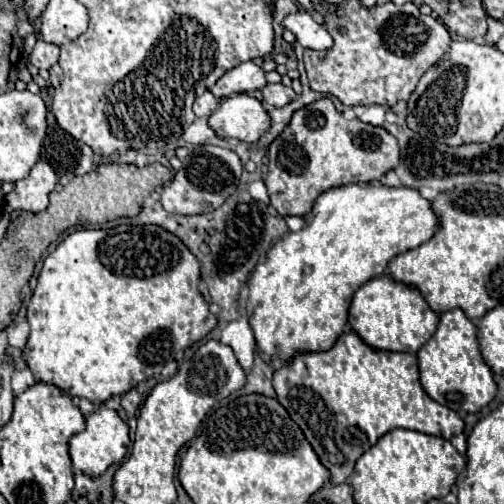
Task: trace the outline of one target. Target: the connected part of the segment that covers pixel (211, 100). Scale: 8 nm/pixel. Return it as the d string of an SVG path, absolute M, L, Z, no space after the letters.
M205 90L201 96L195 98L193 112L195 112L195 116L209 116L211 112L217 110L217 106L219 106L219 102L215 100L215 96L209 90Z

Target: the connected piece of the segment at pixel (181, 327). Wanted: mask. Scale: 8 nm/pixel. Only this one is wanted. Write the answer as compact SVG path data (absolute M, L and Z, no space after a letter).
M117 226L111 230L77 230L77 232L71 232L45 258L37 288L33 292L29 306L27 306L27 320L31 326L31 334L29 334L27 346L23 350L25 362L27 362L27 366L33 372L37 382L53 384L59 390L63 390L65 394L69 394L71 398L79 396L79 398L85 398L89 402L107 402L113 396L123 396L125 392L135 388L139 382L145 382L153 376L159 376L165 362L173 360L177 356L177 352L203 340L217 326L217 318L211 316L209 304L203 300L201 292L197 290L197 284L199 284L197 258L181 244L181 240L177 240L177 236L169 236L169 232L165 232L163 228L157 228L157 226Z

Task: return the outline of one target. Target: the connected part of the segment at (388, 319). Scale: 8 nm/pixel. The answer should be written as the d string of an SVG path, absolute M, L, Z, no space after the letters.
M381 276L363 284L353 294L349 306L349 324L353 332L375 350L415 354L433 336L437 322L439 316L427 306L415 288L399 284L389 276Z

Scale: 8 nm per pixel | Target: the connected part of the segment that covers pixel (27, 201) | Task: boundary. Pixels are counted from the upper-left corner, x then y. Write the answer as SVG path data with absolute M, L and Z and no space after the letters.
M39 160L27 178L15 184L15 190L5 196L5 210L29 210L29 212L43 212L47 208L49 194L55 190L59 182L57 172L45 162Z

